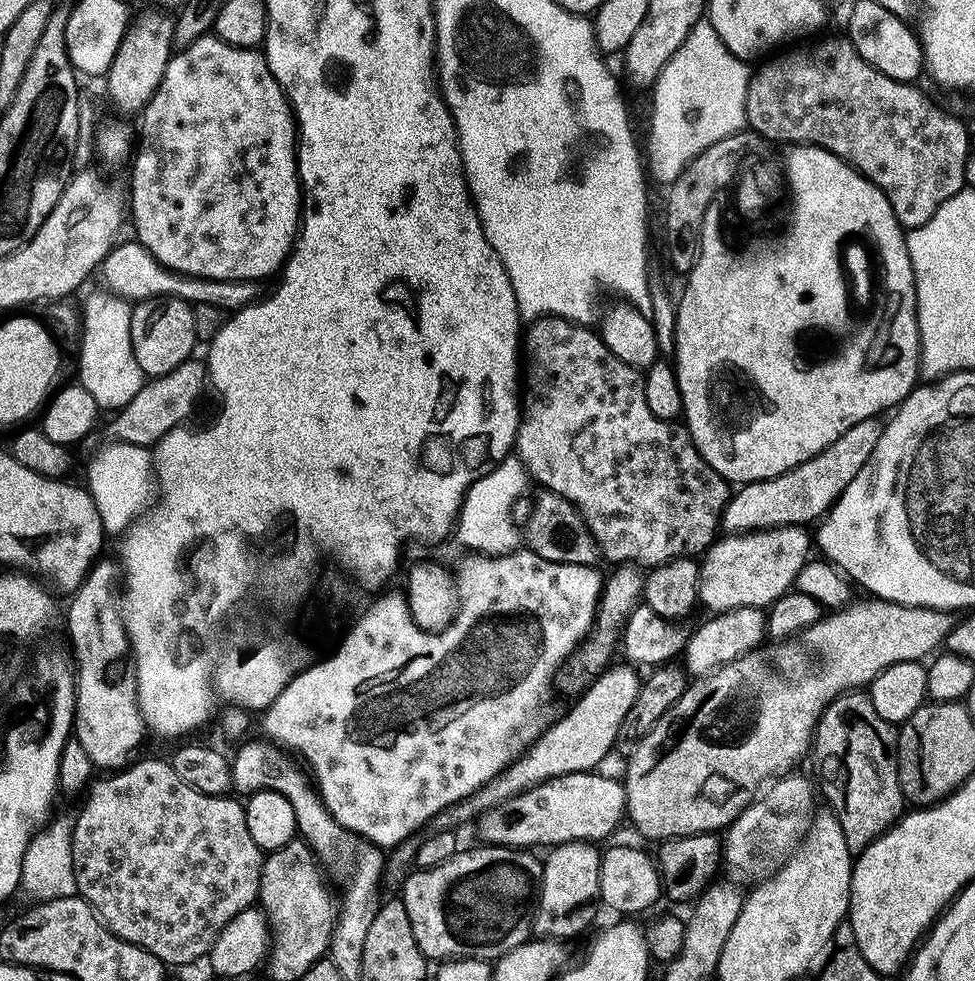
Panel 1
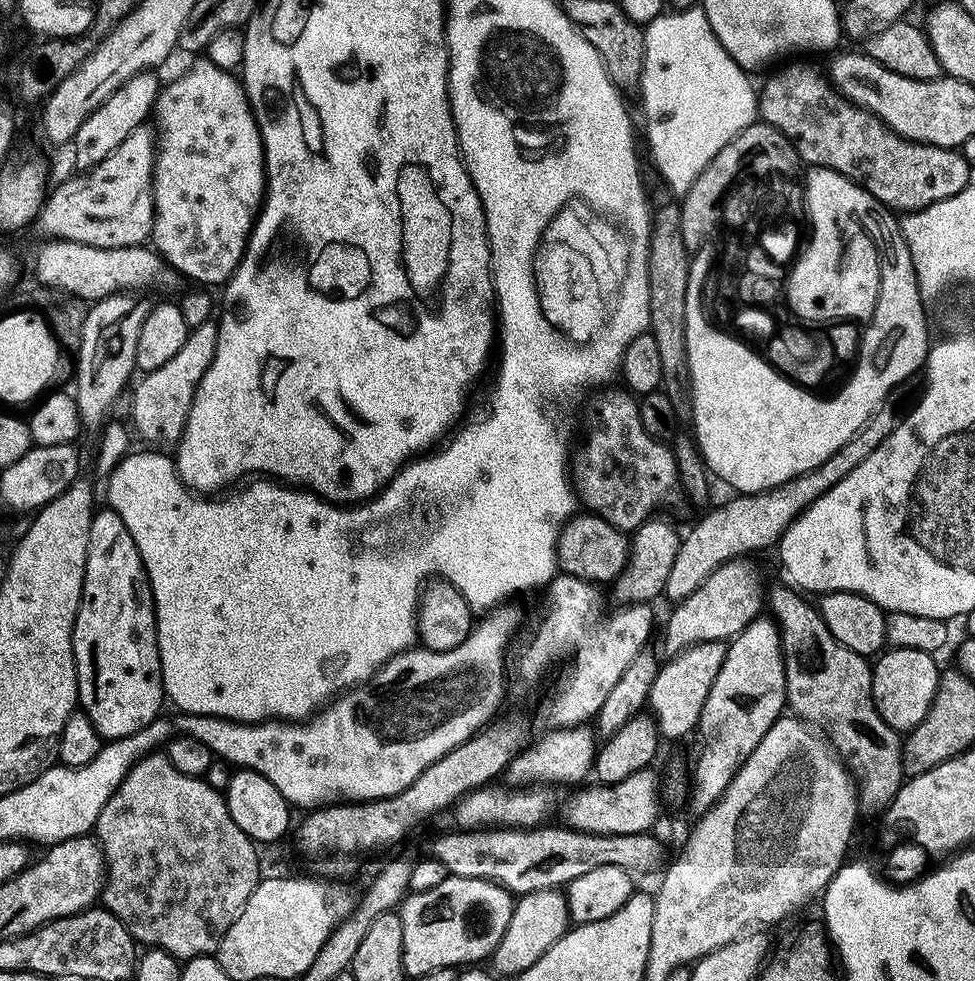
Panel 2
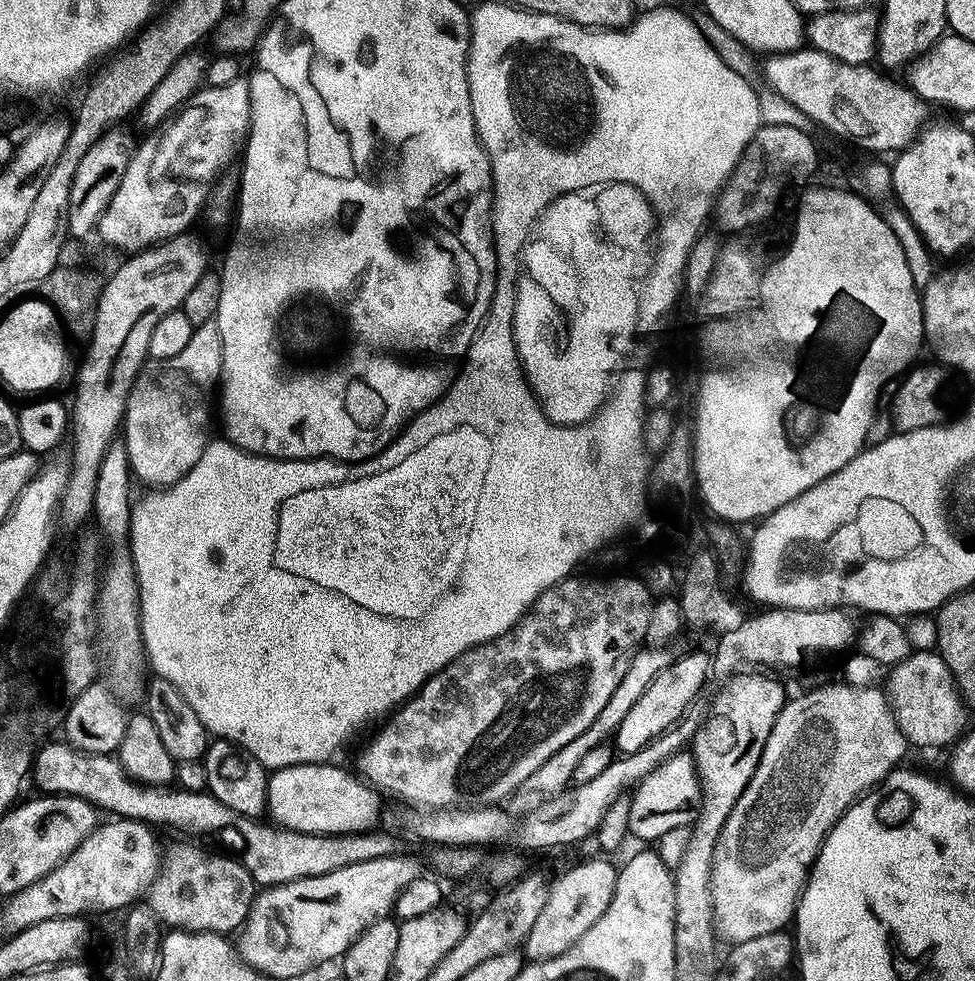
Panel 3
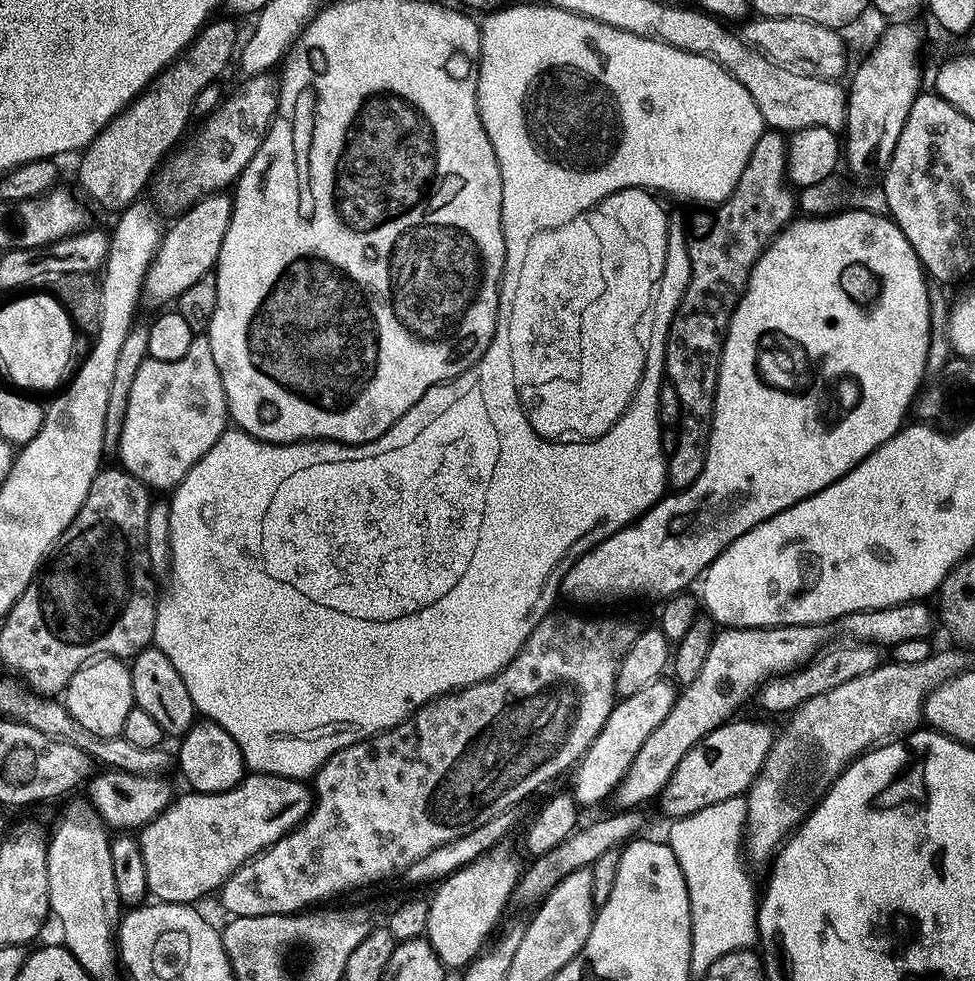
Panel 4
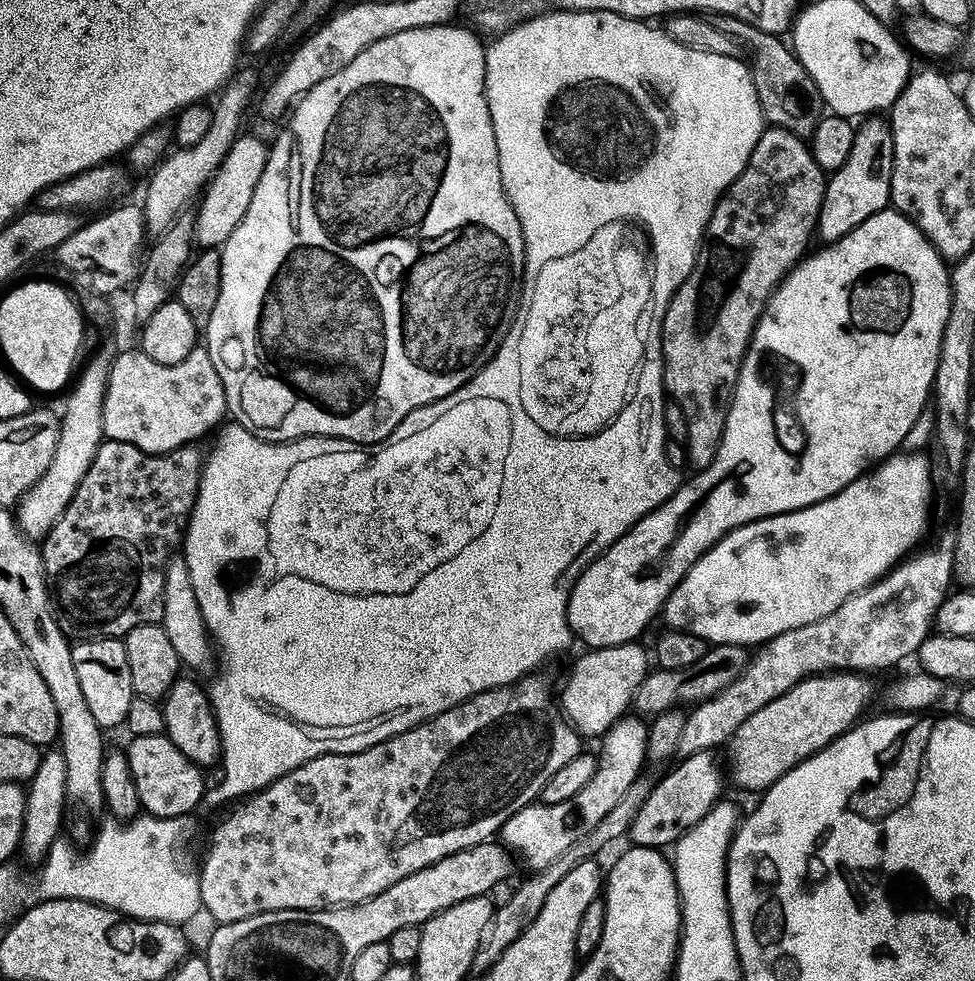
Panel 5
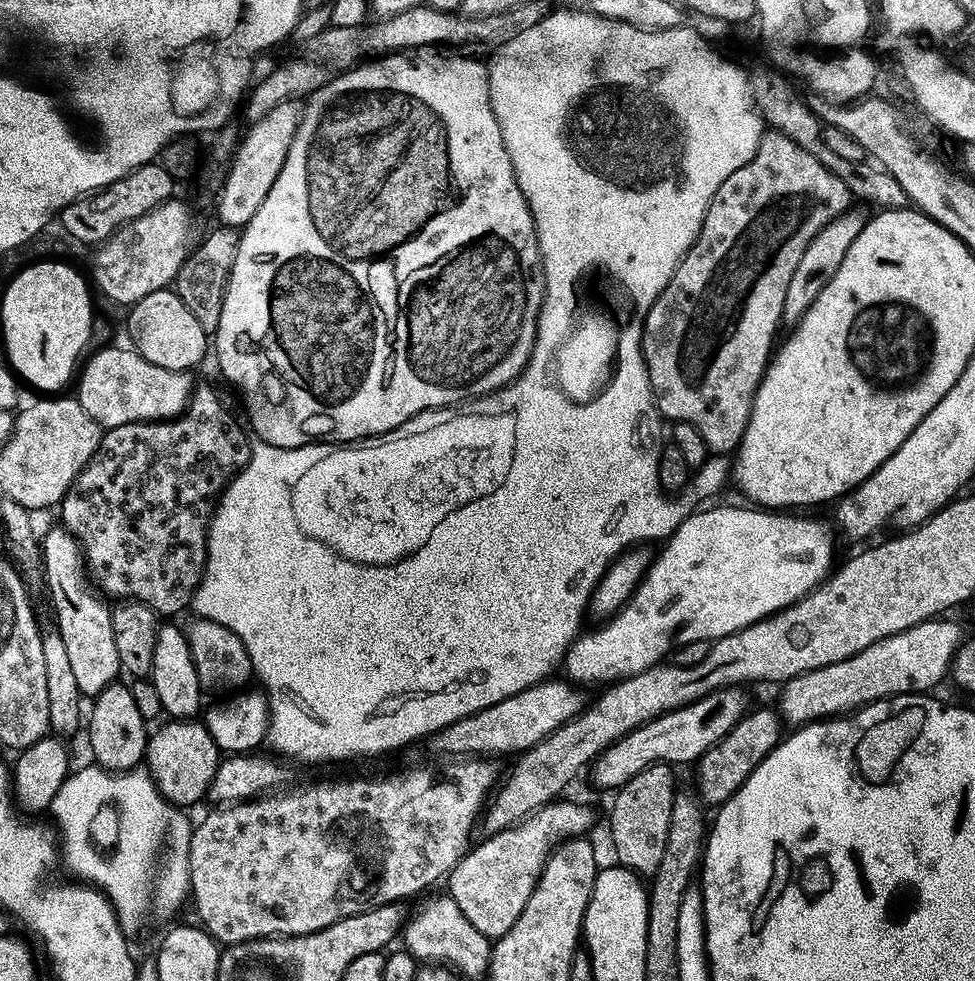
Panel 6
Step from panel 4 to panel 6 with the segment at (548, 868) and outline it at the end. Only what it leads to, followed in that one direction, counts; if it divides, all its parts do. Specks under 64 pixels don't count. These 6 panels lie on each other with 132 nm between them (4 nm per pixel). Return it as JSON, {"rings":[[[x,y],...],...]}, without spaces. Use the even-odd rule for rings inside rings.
{"rings":[[[775,707],[760,708],[757,712],[756,709],[749,711],[748,715],[734,726],[734,730],[730,730],[730,734],[719,740],[705,756],[701,756],[695,765],[694,771],[700,775],[699,799],[705,805],[712,804],[711,806],[726,803],[740,789],[742,782],[748,780],[751,772],[780,743],[780,728],[782,729],[782,717]]]}

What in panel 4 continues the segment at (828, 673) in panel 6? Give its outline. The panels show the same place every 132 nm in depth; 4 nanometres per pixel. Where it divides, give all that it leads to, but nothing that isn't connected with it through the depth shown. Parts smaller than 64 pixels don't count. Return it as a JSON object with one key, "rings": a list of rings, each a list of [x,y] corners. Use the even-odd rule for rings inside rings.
{"rings":[[[733,718],[727,724],[710,730],[710,734],[703,736],[689,750],[686,758],[682,758],[682,762],[678,762],[674,774],[668,779],[658,797],[658,805],[660,804],[661,810],[668,815],[668,818],[689,816],[698,810],[702,810],[702,806],[714,806],[714,802],[726,802],[726,798],[744,796],[748,789],[751,788],[756,780],[756,776],[760,773],[762,766],[766,762],[766,754],[770,754],[770,750],[772,749],[774,728],[772,732],[771,726],[763,724],[760,720],[740,719]]]}

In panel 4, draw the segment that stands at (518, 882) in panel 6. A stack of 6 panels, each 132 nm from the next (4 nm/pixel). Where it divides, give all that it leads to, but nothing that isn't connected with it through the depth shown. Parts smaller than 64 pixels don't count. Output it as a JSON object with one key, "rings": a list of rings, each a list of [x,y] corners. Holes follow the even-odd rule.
{"rings":[[[661,678],[650,682],[650,686],[637,690],[635,694],[619,697],[613,703],[602,730],[598,730],[594,742],[590,742],[575,765],[576,777],[572,780],[570,791],[577,805],[600,804],[607,796],[609,799],[634,762],[634,754],[642,750],[642,742],[646,742],[650,733],[666,719],[666,714],[670,714],[677,695],[677,685],[671,679]]]}

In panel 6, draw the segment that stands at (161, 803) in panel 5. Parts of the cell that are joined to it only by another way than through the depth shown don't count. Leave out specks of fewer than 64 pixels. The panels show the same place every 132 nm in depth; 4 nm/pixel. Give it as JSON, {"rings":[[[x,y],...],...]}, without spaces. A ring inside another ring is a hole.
{"rings":[[[169,719],[167,723],[161,723],[161,728],[157,732],[155,729],[148,737],[146,771],[167,803],[173,806],[196,804],[209,795],[222,751],[215,744],[207,726],[199,719]]]}

